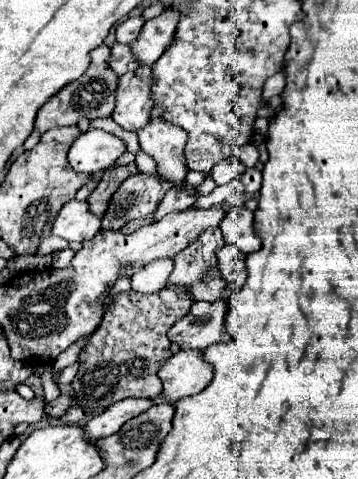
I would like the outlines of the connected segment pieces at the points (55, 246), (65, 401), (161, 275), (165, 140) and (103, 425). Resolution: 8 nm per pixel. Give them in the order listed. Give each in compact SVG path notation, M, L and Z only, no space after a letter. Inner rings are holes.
M49 235L45 240L42 240L39 248L37 250L37 254L51 254L54 250L63 250L69 246L69 243L57 236Z
M59 394L53 402L49 402L47 404L47 414L49 416L53 416L53 418L59 418L59 416L63 416L65 414L65 410L71 406L71 396L69 394Z
M155 260L153 264L147 264L133 276L131 288L135 292L145 292L145 294L159 292L165 286L171 270L173 270L171 260Z
M151 118L149 124L137 130L141 150L157 160L157 176L171 180L175 186L185 182L185 132L163 118Z
M125 398L125 400L111 404L103 414L91 418L85 424L87 438L99 440L99 438L105 438L105 436L117 432L127 420L147 412L153 404L155 404L155 400L151 400L151 398Z

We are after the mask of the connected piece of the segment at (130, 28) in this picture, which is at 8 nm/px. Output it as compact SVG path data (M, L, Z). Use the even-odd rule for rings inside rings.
M133 16L133 18L127 18L125 22L121 22L117 26L117 42L133 44L137 40L143 24L145 24L145 18L141 18L141 16Z

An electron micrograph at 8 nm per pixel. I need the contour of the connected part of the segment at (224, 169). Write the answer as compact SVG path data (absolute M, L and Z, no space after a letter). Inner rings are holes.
M229 156L227 160L219 162L213 170L211 170L211 176L215 180L215 184L227 184L231 178L235 176L241 176L245 170L245 166L241 164L241 160L237 156Z

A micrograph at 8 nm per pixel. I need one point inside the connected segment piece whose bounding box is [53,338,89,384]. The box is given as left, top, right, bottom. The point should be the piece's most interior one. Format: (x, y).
(69, 356)

